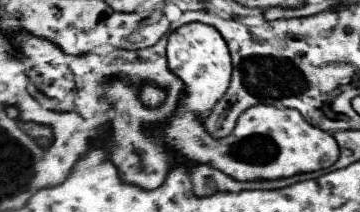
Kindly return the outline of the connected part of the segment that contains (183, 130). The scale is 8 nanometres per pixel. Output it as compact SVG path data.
M196 21L172 31L168 41L168 61L172 71L186 83L188 93L184 99L180 99L180 107L170 125L164 127L164 141L168 147L174 147L182 159L210 163L238 181L292 177L298 173L320 171L336 163L336 139L330 133L310 125L298 109L280 109L260 103L240 115L236 129L226 139L210 139L210 135L204 135L206 131L202 129L202 117L210 113L210 107L214 107L214 103L228 89L233 70L228 43L216 27Z

